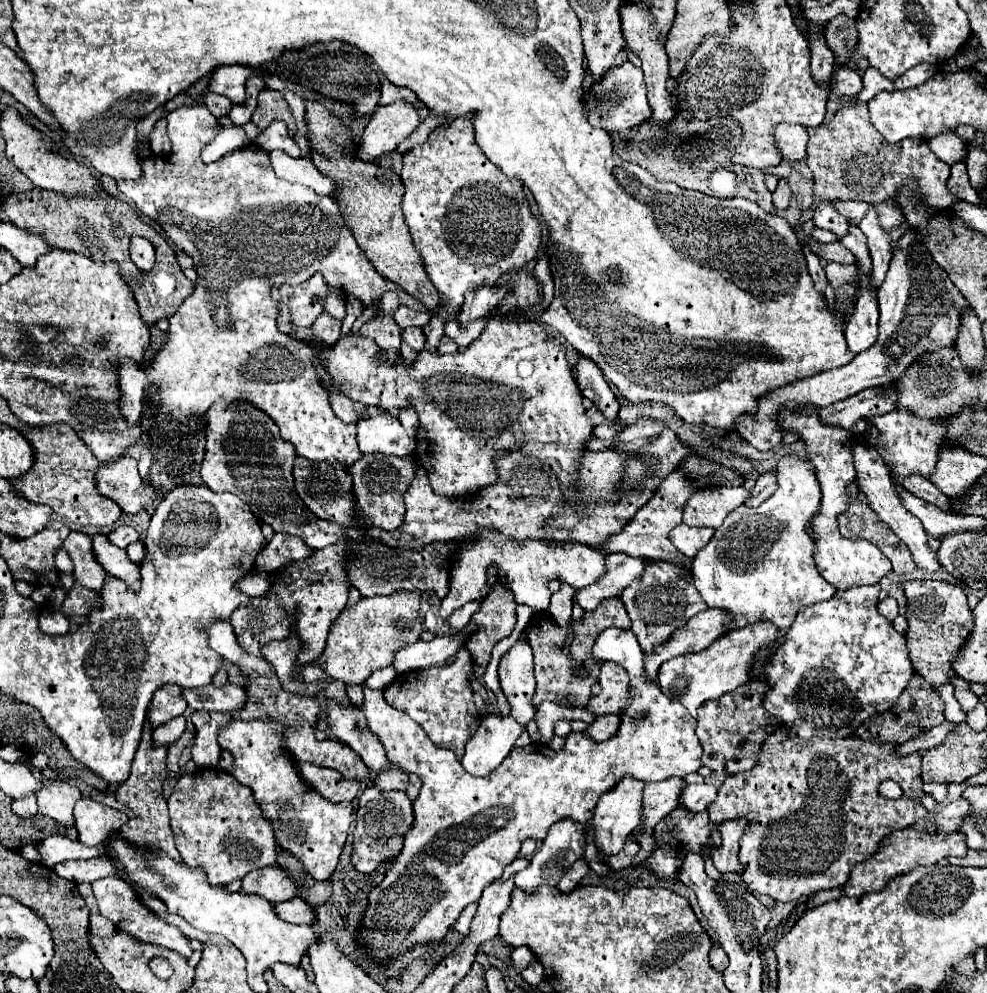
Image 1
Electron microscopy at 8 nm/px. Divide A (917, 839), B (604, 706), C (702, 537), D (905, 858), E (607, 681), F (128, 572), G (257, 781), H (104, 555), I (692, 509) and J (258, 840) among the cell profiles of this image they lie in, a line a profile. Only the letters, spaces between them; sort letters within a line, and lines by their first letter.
A D
B E
C
F H
G
I
J

